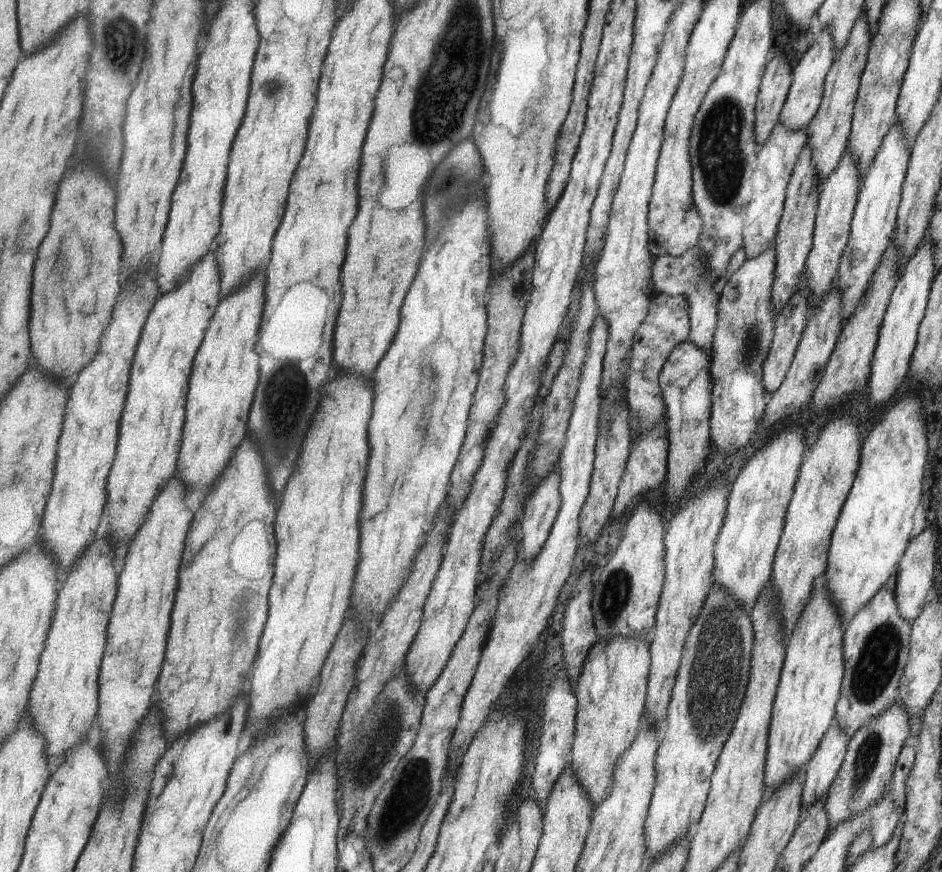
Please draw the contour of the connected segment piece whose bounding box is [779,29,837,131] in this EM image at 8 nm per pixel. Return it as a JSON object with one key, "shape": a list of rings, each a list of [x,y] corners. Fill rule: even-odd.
{"shape":[[[822,29],[817,40],[809,41],[809,48],[793,68],[792,84],[788,88],[788,96],[780,114],[779,123],[786,129],[796,131],[807,128],[816,116],[823,96],[824,78],[836,55],[837,50],[834,48],[830,34],[826,29]]]}

